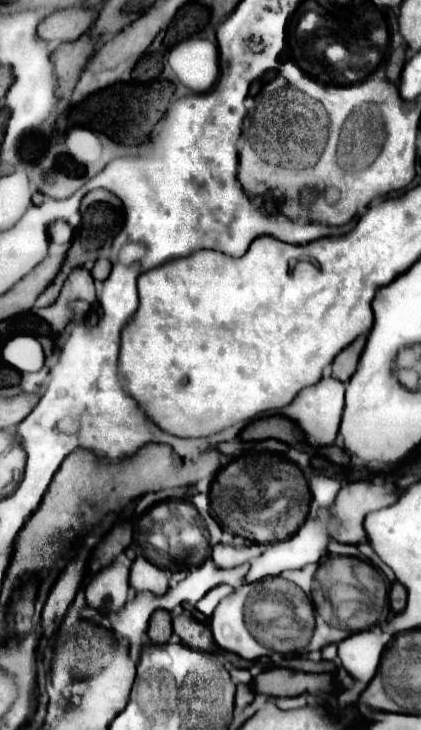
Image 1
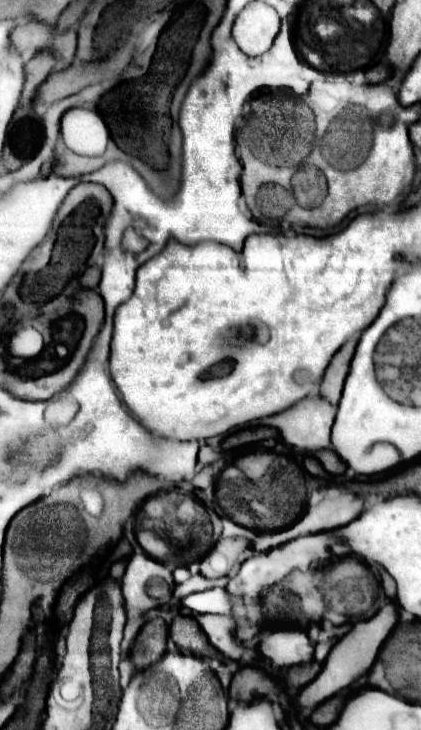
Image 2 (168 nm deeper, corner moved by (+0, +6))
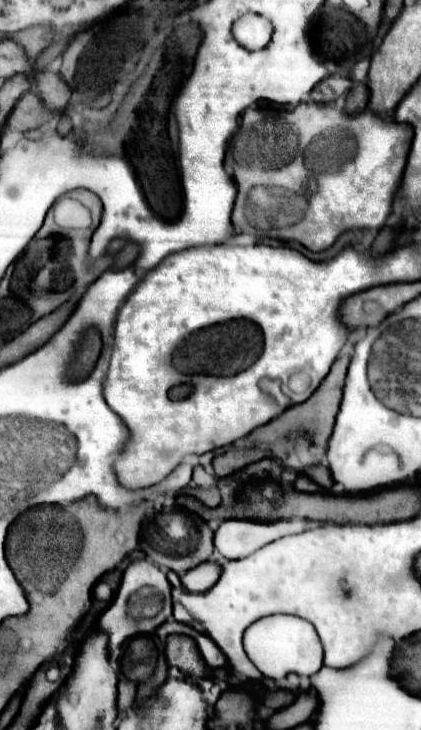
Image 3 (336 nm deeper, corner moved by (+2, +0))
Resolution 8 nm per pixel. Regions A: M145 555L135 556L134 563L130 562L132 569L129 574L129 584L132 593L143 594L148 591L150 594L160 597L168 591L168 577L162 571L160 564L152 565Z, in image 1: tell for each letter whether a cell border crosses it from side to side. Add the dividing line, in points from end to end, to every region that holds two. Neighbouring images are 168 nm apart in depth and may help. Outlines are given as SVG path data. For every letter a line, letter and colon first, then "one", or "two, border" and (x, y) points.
A: one

